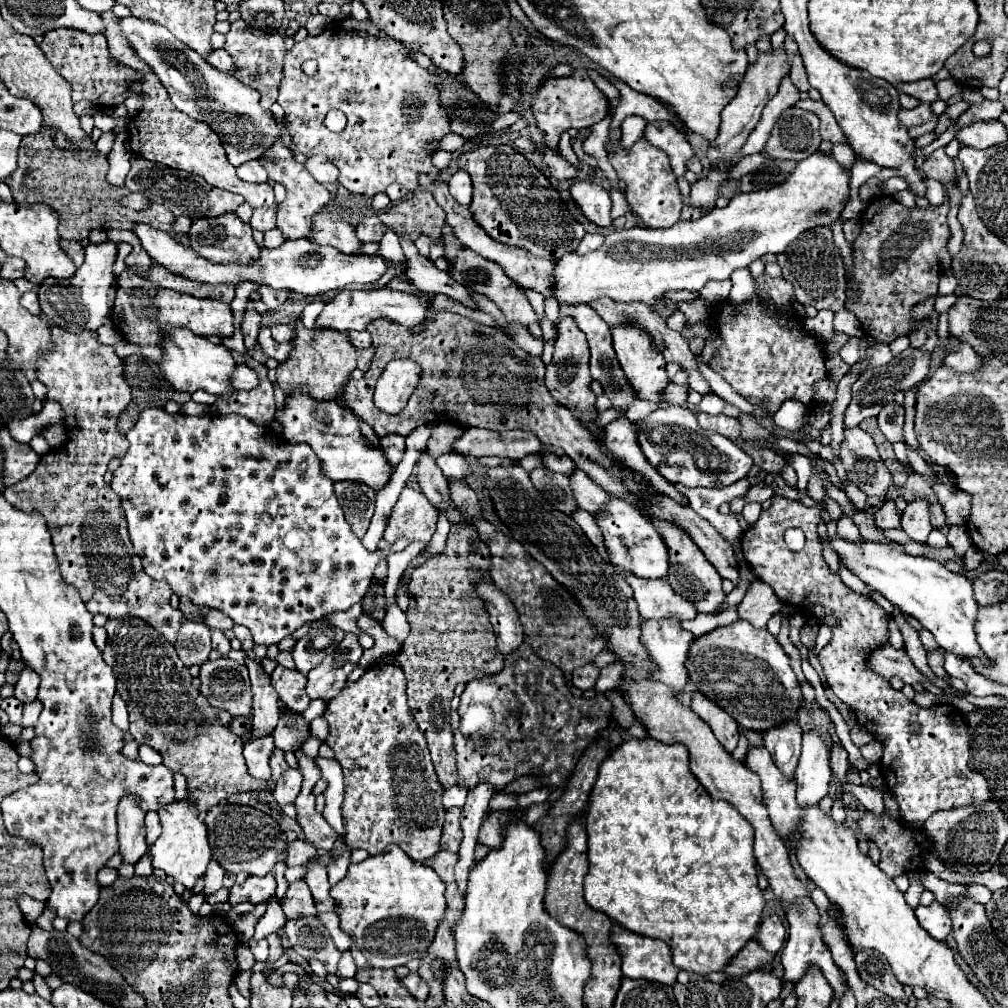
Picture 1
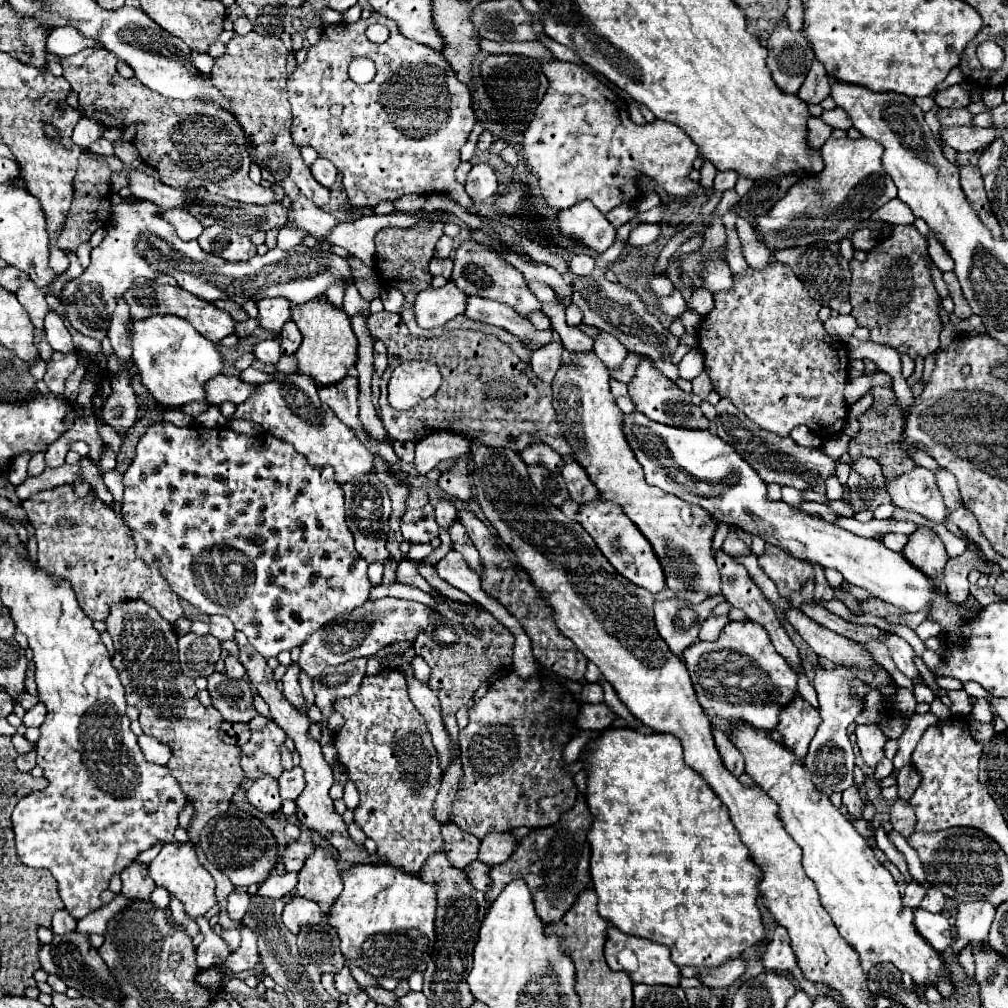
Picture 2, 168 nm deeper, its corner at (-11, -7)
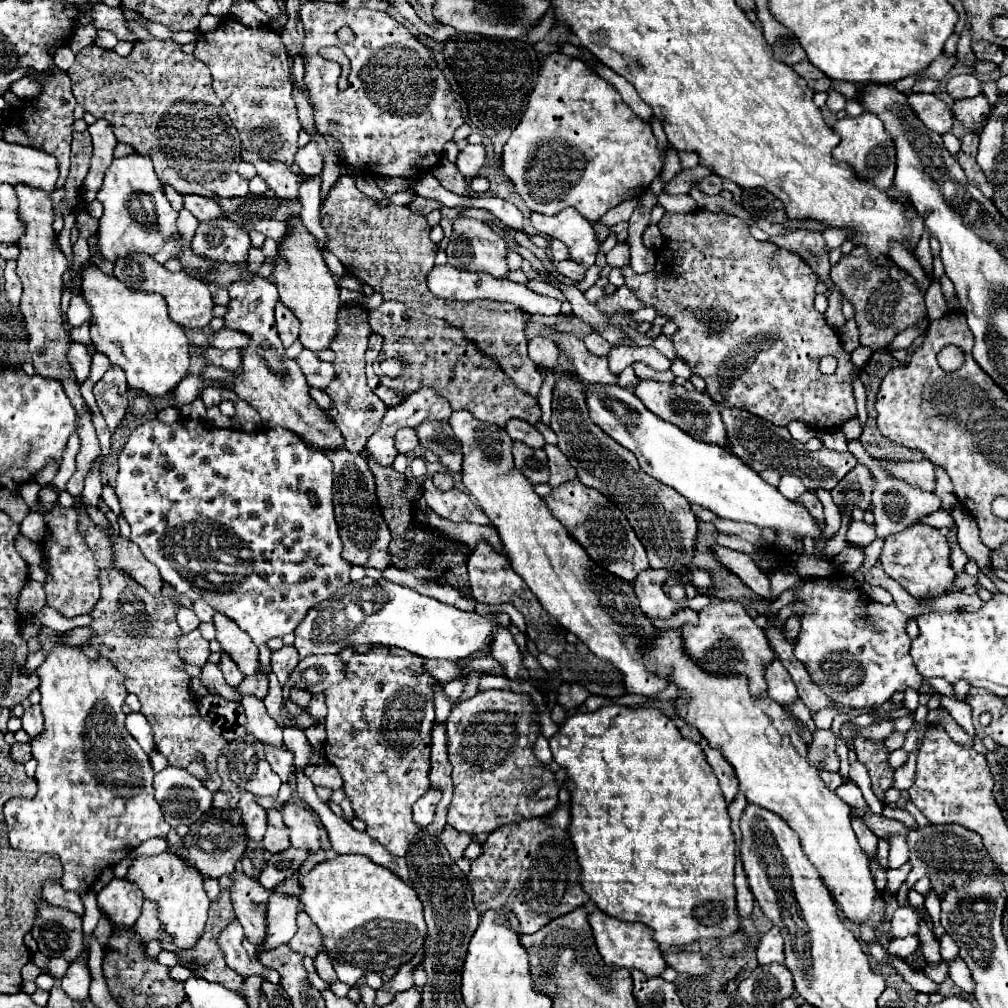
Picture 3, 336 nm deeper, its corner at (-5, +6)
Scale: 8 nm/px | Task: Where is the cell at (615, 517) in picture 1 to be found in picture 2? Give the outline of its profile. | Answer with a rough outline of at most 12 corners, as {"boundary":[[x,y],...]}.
{"boundary":[[585,503],[577,521],[625,579],[665,589],[657,553],[619,505]]}

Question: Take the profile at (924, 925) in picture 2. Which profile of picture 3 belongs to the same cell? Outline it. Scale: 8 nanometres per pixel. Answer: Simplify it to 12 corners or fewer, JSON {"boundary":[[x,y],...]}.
{"boundary":[[897,908],[891,918],[891,938],[917,934],[917,908]]}

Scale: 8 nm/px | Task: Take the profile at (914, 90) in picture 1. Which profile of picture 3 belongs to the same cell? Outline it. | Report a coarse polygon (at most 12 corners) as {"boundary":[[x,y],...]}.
{"boundary":[[975,74],[953,76],[947,92],[955,100],[979,96],[981,80]]}

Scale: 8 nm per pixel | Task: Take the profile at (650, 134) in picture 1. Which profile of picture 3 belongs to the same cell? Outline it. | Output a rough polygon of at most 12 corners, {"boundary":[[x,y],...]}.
{"boundary":[[545,58],[503,146],[531,212],[595,222],[665,154],[583,60]]}

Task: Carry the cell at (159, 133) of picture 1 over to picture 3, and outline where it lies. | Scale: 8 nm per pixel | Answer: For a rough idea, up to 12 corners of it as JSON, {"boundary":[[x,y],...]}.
{"boundary":[[171,38],[67,74],[163,184],[249,194],[207,66]]}

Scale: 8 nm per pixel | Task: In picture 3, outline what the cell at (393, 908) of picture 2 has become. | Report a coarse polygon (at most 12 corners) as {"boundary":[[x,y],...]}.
{"boundary":[[365,856],[299,876],[337,978],[411,960],[417,892]]}

